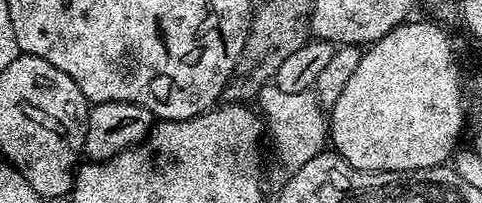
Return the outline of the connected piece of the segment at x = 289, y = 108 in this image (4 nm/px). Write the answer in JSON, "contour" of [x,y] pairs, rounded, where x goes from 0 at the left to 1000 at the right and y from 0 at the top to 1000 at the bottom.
{"contour":[[[566,404],[548,419],[529,488],[550,586],[554,680],[566,729],[573,798],[614,847],[658,759],[676,744],[685,675],[685,596],[651,448],[593,458],[575,438]]]}

